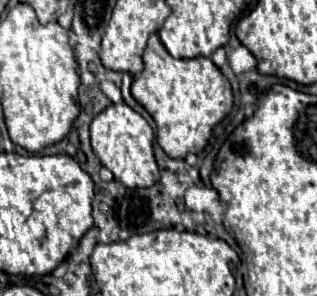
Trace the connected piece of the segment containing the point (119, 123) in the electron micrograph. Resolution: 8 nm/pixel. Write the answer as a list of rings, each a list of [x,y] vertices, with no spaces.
[[[126,102],[110,104],[92,120],[90,140],[92,150],[100,158],[102,166],[106,166],[114,174],[114,178],[126,188],[148,188],[158,180],[158,166],[152,152],[154,130]]]

